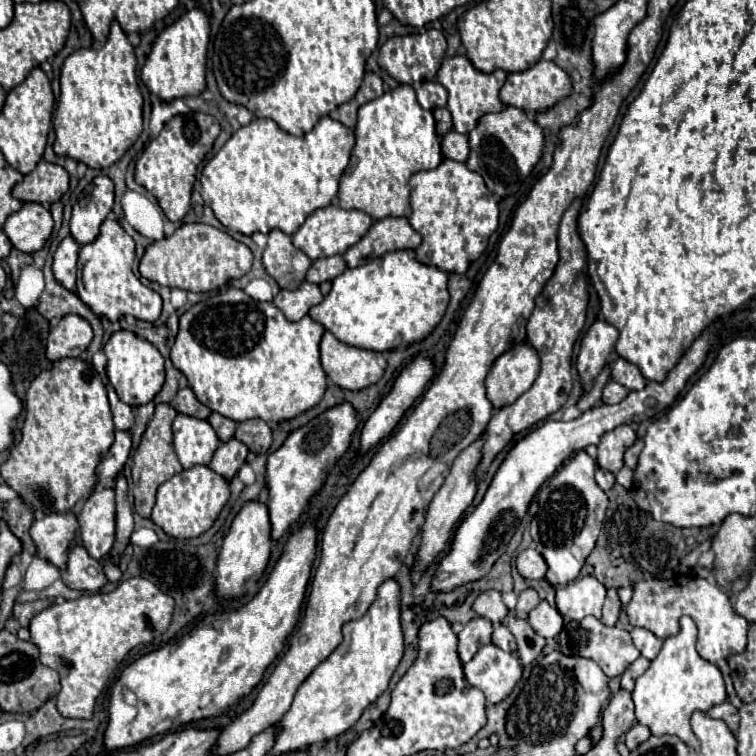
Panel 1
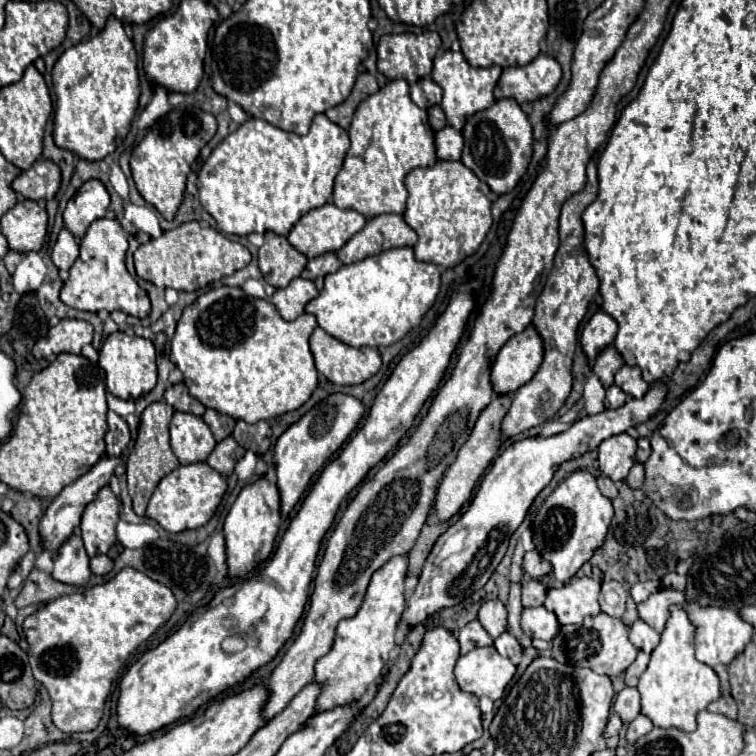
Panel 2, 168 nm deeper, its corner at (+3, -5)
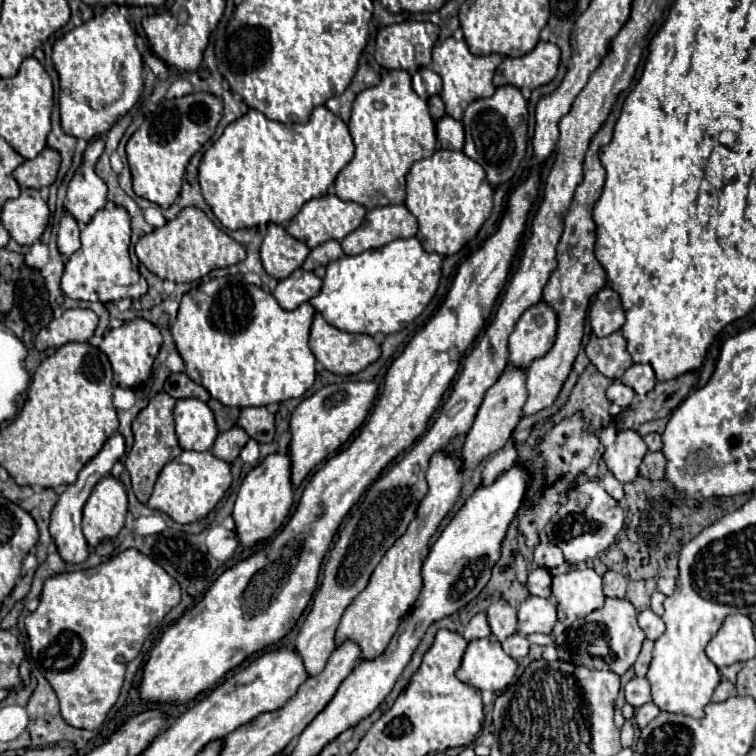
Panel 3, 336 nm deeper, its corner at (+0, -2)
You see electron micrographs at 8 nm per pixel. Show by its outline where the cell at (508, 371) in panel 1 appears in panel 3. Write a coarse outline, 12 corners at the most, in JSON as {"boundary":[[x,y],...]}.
{"boundary":[[527,308],[509,336],[509,360],[527,368],[555,342],[557,314]]}

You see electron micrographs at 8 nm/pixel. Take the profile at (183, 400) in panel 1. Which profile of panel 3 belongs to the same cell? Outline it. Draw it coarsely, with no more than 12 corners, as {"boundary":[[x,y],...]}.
{"boundary":[[185,372],[171,374],[165,392],[173,398],[209,400],[209,392]]}

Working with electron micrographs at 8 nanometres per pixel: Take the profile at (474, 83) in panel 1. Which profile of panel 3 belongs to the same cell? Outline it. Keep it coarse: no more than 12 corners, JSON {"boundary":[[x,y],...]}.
{"boundary":[[465,40],[433,46],[447,114],[463,118],[495,92],[501,54],[475,56]]}

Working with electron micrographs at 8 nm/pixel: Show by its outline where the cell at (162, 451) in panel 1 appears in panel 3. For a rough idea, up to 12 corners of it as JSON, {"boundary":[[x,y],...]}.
{"boundary":[[151,398],[133,420],[125,458],[137,500],[147,504],[161,468],[183,452],[175,398]]}

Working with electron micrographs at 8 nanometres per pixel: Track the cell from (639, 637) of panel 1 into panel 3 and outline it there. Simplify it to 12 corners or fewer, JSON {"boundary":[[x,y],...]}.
{"boundary":[[651,608],[639,614],[647,638],[657,640],[665,622]]}

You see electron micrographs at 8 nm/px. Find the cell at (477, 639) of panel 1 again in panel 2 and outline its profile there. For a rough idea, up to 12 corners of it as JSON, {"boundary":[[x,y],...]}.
{"boundary":[[470,621],[458,633],[460,655],[474,647],[492,645],[492,637]]}

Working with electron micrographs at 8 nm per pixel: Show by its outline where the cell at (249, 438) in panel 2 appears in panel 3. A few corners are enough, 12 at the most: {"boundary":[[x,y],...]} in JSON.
{"boundary":[[243,408],[237,424],[257,442],[271,442],[275,416]]}

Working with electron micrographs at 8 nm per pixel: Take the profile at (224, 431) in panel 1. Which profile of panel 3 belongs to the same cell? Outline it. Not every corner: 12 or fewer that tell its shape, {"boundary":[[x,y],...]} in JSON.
{"boundary":[[209,400],[219,430],[237,424],[239,408],[229,408],[219,400]]}

